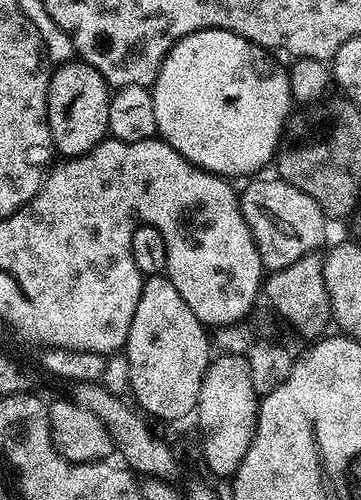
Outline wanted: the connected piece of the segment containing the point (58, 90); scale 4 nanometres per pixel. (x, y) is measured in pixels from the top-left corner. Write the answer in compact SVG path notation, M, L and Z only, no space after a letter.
M71 60L63 62L50 75L48 96L46 97L46 119L50 125L50 141L53 149L62 153L63 159L79 158L94 146L99 146L108 134L108 104L110 103L111 87L106 85L104 76L96 72L84 61Z

